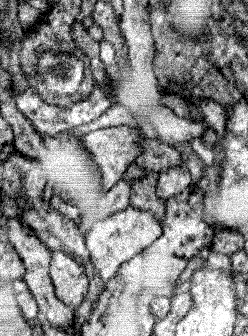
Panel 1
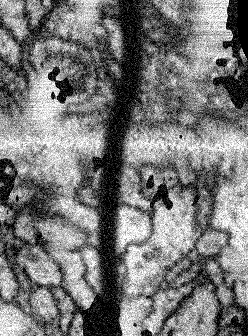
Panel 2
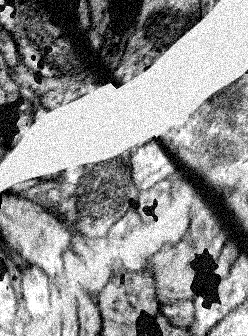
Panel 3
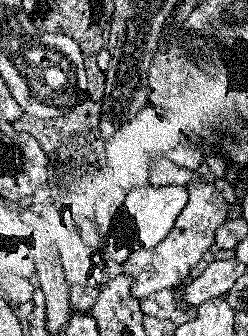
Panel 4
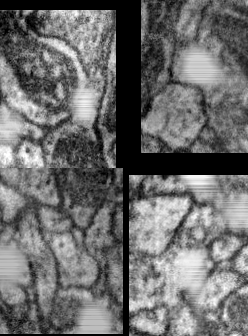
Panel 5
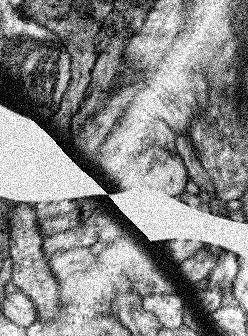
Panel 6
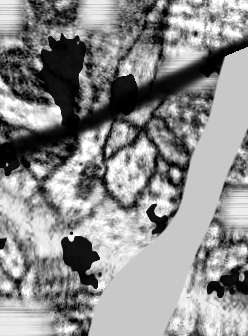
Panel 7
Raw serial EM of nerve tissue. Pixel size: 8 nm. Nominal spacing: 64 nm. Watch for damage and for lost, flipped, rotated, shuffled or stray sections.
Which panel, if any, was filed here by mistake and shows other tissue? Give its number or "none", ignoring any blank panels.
none

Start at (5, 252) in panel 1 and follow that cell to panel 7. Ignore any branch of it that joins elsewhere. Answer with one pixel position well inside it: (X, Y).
(10, 256)

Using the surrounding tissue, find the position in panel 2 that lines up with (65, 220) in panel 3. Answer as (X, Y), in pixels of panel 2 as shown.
(87, 216)

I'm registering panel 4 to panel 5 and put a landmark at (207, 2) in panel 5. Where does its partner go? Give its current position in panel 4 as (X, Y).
(184, 24)

